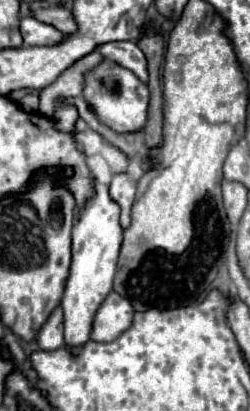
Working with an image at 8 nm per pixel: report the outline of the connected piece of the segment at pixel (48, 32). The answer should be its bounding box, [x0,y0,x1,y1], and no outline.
[20,17,64,45]

